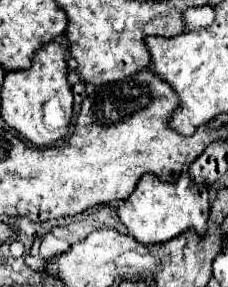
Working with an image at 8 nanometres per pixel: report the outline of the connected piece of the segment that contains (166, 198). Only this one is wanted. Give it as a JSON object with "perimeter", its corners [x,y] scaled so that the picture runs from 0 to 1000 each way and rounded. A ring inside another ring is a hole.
{"perimeter":[[[794,599],[768,634],[706,634],[671,606],[636,606],[548,718],[522,725],[522,760],[566,815],[618,850],[706,850],[811,801],[855,801],[873,822],[908,808],[917,676],[899,641],[838,634],[820,599]]]}

